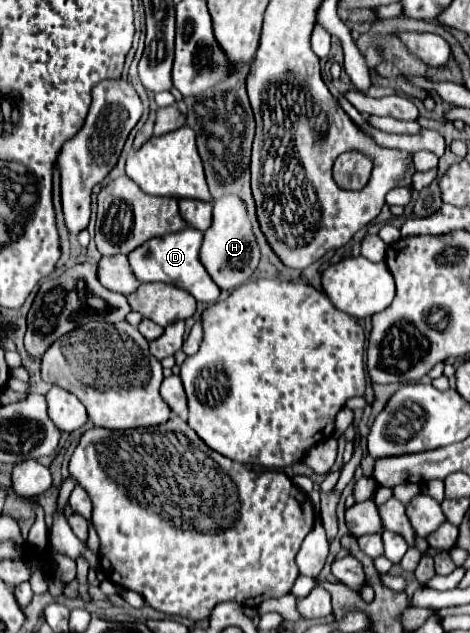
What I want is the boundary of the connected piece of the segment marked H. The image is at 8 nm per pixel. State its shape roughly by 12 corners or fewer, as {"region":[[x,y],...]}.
{"region":[[238,194],[214,202],[200,262],[222,290],[248,282],[260,262]]}

